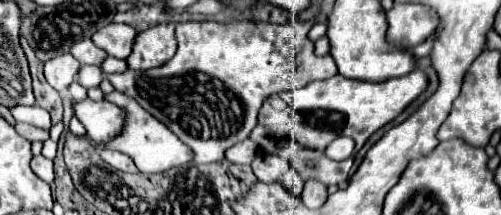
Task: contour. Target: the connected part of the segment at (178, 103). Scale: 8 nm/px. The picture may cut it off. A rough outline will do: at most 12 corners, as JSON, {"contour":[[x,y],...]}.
{"contour":[[178,23],[176,57],[108,75],[194,163],[256,127],[262,101],[336,75],[308,31]]}

